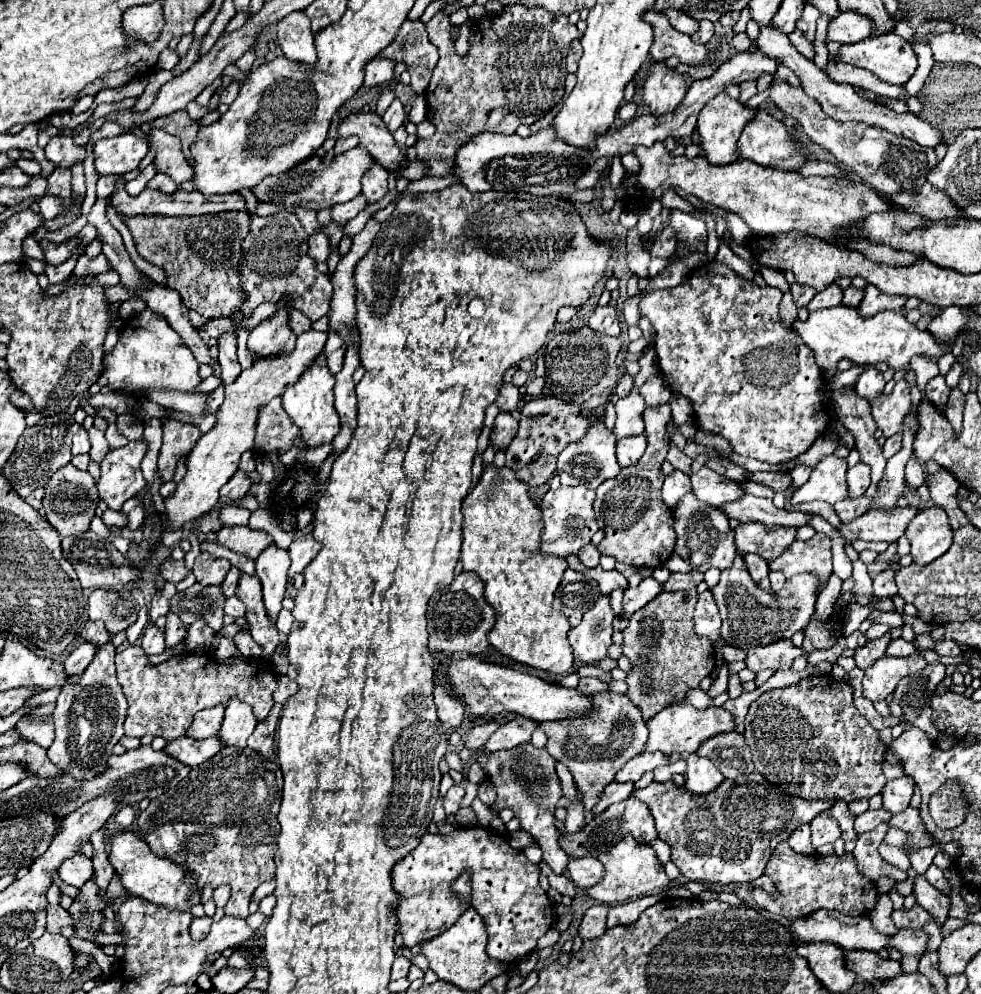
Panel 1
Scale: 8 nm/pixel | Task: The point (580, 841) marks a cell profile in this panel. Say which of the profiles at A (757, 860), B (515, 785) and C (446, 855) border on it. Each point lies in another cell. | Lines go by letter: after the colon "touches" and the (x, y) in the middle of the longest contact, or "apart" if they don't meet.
A: touches (649, 811)
B: touches (561, 847)
C: apart

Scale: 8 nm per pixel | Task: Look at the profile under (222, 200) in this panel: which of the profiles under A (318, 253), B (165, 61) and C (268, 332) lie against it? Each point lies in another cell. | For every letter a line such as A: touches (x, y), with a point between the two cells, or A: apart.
A: apart
B: apart
C: apart

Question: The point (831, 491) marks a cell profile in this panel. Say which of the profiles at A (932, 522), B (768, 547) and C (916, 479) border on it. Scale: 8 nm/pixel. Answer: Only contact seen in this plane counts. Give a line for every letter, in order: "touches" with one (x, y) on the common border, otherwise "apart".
A: apart
B: apart
C: apart

